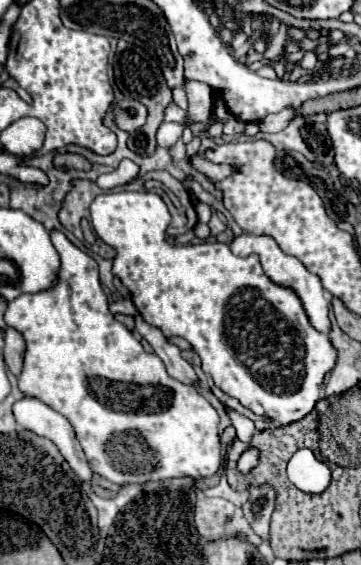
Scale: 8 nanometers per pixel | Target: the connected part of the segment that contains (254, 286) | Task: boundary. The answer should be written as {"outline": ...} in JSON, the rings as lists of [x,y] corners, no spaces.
{"outline":[[[104,192],[94,198],[90,214],[96,234],[116,250],[112,274],[130,290],[140,316],[150,326],[160,328],[166,338],[180,336],[188,340],[192,350],[202,358],[202,370],[212,376],[218,388],[240,400],[240,404],[250,408],[256,416],[272,420],[276,426],[302,420],[314,410],[322,398],[324,376],[336,364],[336,350],[332,350],[332,342],[326,334],[308,326],[308,318],[296,294],[276,286],[262,272],[256,254],[240,258],[220,242],[169,243],[166,228],[170,224],[170,212],[164,200],[154,192]]]}

